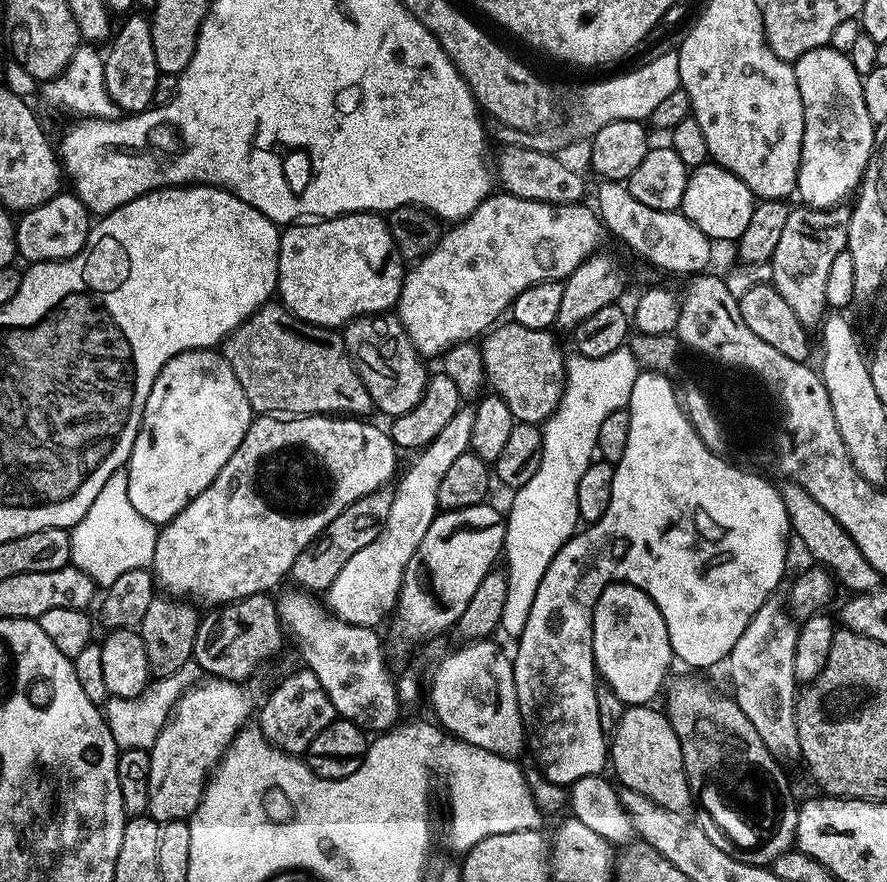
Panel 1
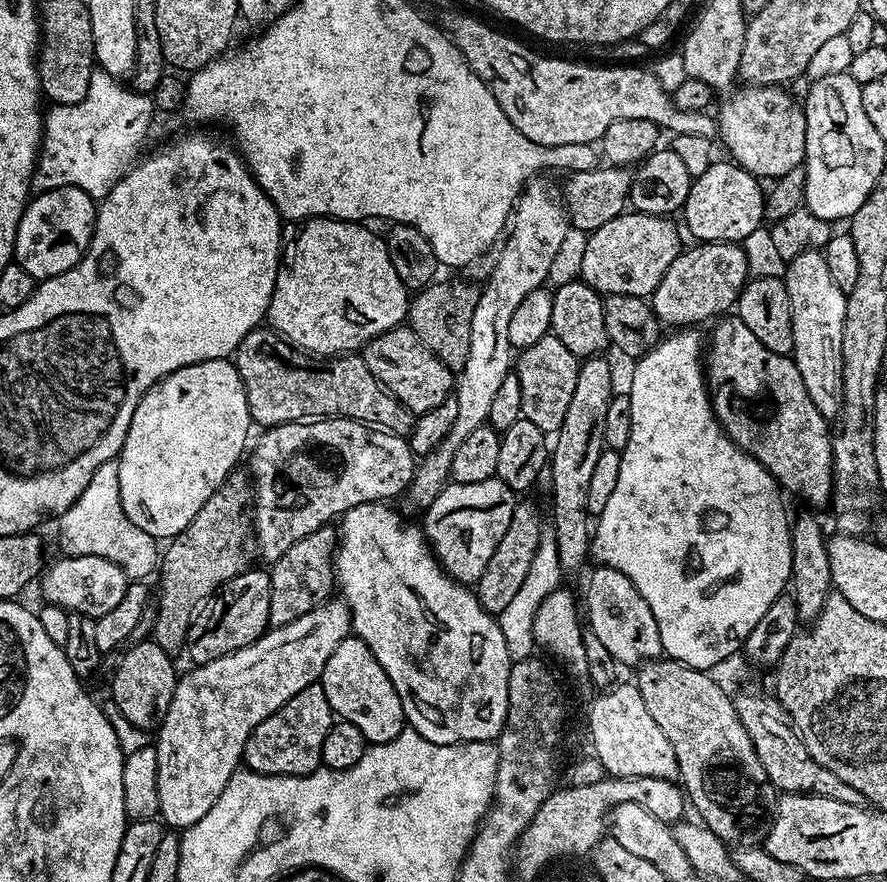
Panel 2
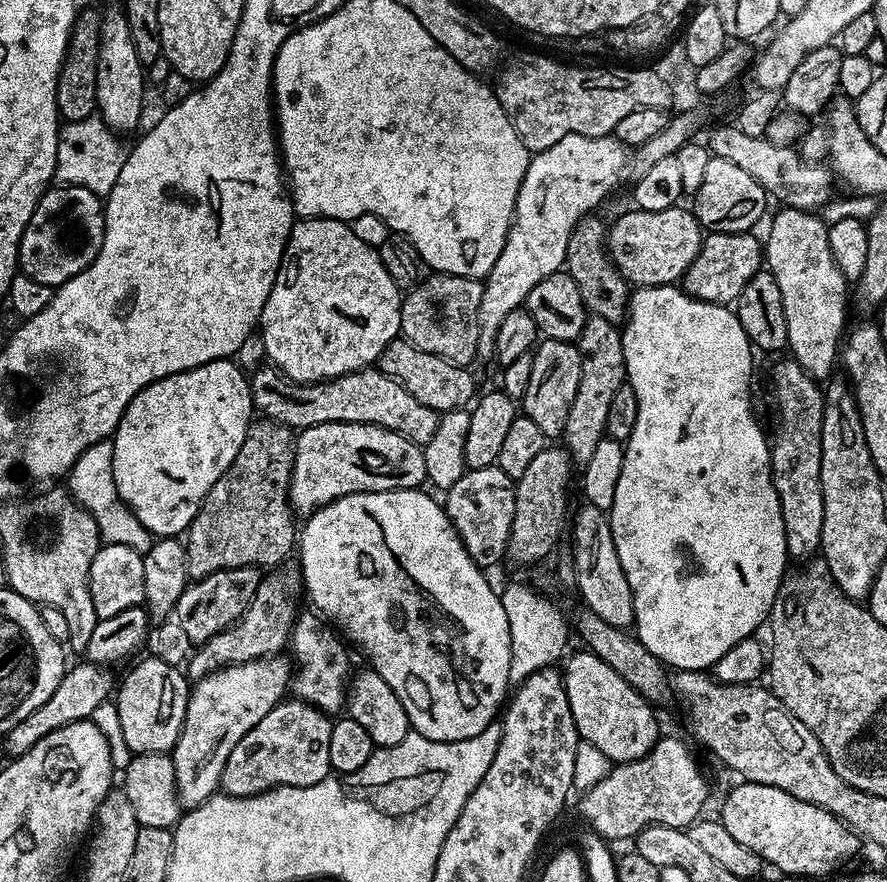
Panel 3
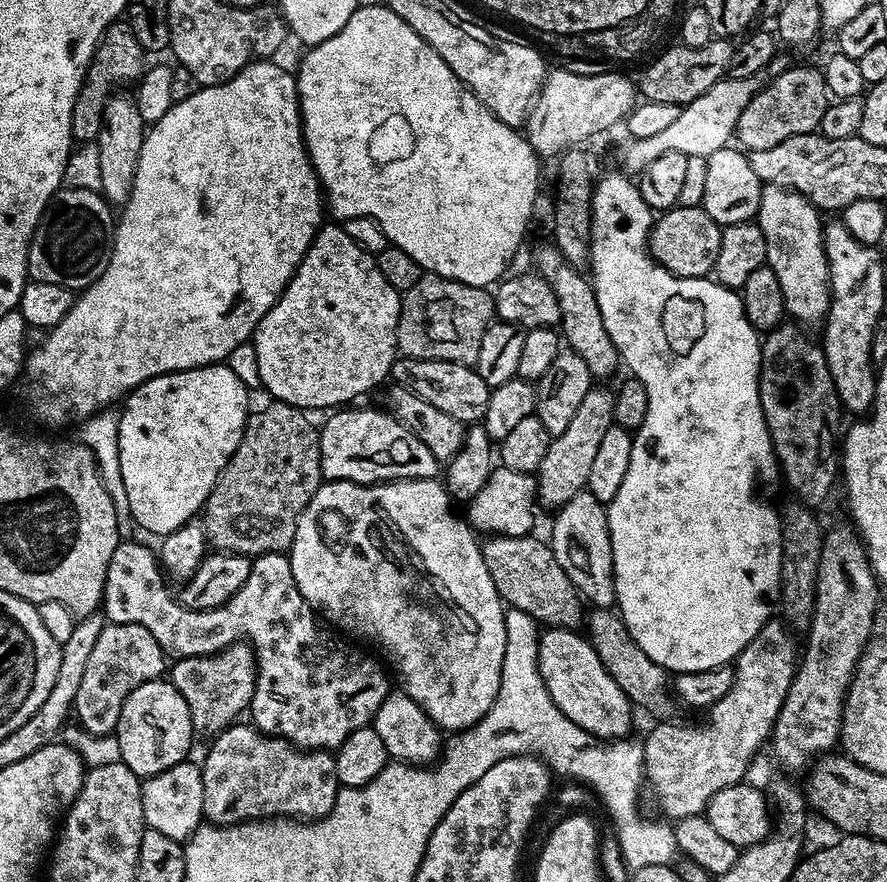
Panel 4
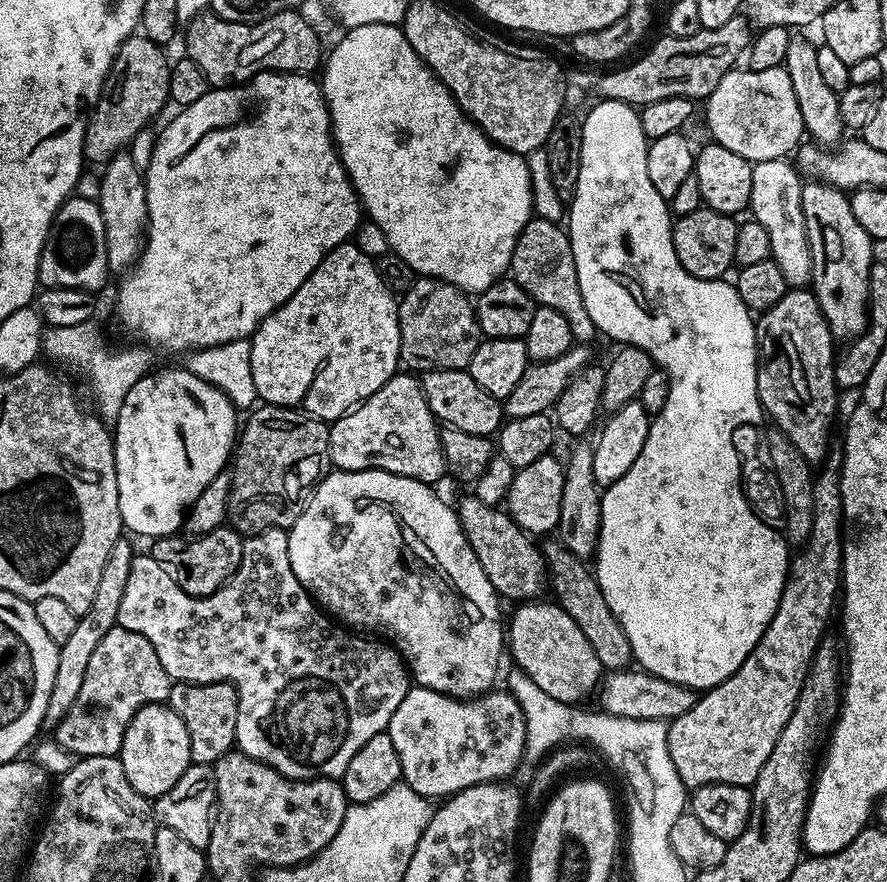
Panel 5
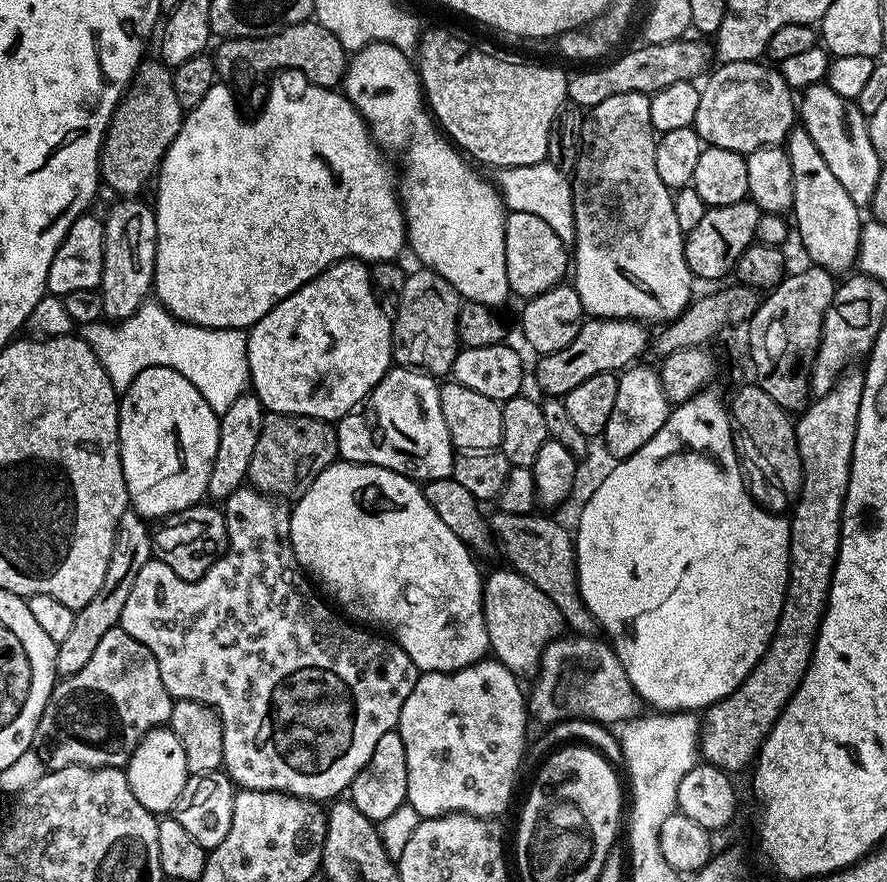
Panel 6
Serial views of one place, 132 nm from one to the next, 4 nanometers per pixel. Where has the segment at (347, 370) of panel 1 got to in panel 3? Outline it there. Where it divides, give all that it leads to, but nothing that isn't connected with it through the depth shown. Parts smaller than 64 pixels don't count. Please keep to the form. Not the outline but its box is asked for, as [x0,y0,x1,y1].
[250,366,441,446]

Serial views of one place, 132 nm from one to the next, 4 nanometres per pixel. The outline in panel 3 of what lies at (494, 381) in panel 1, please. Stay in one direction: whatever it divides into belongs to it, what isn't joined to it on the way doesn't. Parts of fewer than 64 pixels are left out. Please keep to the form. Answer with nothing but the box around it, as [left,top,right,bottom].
[522,339,580,438]

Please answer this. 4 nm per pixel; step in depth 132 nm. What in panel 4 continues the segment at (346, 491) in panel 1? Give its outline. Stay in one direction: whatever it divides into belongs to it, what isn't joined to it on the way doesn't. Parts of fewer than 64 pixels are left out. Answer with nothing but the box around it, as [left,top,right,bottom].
[319,406,438,484]

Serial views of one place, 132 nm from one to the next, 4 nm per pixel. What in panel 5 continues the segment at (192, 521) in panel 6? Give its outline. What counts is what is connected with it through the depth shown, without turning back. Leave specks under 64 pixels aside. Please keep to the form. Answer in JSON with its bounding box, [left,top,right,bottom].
[150,526,245,596]

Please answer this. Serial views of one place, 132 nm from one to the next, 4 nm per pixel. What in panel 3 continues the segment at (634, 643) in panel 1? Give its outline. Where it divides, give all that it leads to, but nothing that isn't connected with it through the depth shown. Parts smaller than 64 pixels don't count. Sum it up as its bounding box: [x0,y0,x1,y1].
[570,506,635,629]

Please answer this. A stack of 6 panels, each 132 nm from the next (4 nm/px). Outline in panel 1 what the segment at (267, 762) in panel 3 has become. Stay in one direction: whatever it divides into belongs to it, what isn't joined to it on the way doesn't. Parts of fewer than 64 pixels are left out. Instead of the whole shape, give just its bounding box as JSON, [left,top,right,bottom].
[258,670,337,754]

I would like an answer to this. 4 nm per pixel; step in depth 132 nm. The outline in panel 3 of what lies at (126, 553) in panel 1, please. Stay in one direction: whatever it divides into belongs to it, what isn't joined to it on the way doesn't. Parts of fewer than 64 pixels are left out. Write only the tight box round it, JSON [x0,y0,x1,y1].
[66,439,153,553]

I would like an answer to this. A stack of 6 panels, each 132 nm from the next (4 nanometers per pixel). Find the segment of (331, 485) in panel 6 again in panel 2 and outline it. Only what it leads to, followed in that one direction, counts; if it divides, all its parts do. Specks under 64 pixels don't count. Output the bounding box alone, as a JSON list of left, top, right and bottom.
[334,503,514,744]

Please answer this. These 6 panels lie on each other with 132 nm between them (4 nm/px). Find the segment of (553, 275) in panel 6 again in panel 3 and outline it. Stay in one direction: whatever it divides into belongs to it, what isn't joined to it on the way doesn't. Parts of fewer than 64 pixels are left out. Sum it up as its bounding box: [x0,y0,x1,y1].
[562,315,626,466]

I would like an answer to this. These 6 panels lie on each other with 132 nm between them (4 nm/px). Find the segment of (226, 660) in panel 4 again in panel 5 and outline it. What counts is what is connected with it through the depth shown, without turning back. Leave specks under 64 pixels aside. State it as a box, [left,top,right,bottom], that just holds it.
[167,682,238,765]

